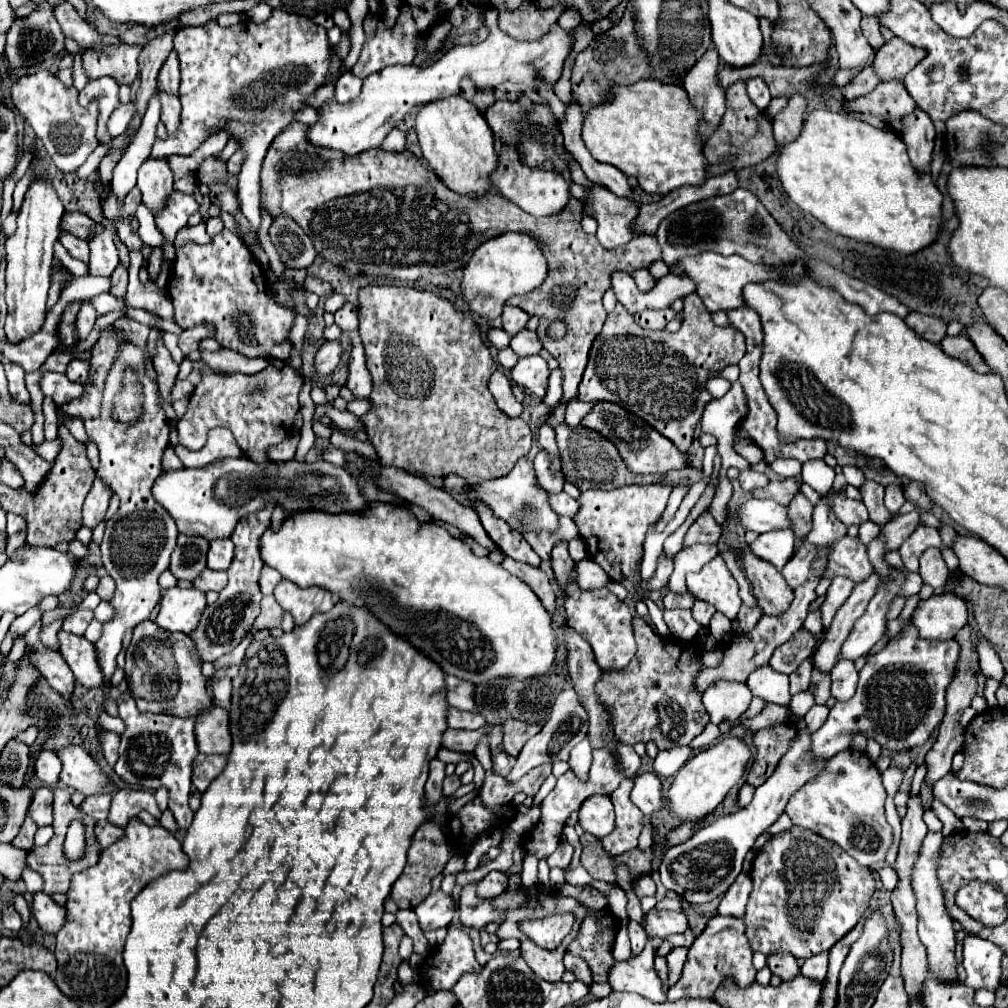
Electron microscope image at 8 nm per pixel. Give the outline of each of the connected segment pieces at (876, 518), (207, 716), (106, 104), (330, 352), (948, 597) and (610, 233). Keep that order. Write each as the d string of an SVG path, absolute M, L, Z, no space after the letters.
M866 480L860 486L860 494L862 494L862 502L868 508L870 520L884 526L892 518L892 514L884 506L884 486L874 482L874 480Z
M214 706L196 716L198 748L204 754L228 754L232 750L230 714L226 708Z
M98 78L98 80L90 80L86 84L84 90L80 90L78 96L78 104L82 107L88 106L92 98L100 100L100 120L98 120L98 140L100 144L110 144L114 138L108 134L108 120L112 116L112 112L116 110L116 106L120 106L118 100L118 82L114 82L114 78Z
M332 340L332 342L326 342L316 358L314 358L314 372L320 374L320 376L328 376L334 372L334 368L338 366L340 362L340 356L342 356L342 350L340 350L340 340Z
M934 594L928 600L920 600L912 612L912 626L918 628L918 636L924 640L952 640L958 630L966 624L966 604L954 594Z
M592 182L592 188L586 188L586 202L582 206L584 216L596 218L596 237L604 248L618 248L632 238L628 226L638 214L634 202L618 198L604 186Z

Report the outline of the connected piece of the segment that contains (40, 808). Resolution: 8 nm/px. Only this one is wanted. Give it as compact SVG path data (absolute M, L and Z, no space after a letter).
M40 786L34 790L34 798L32 798L28 816L38 826L52 824L52 790L48 786Z

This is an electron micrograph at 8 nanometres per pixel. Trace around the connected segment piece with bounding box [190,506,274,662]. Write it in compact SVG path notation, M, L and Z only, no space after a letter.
M266 506L266 508L258 510L258 514L252 514L250 518L242 518L242 522L238 522L238 526L234 528L234 534L230 536L236 546L234 560L232 560L230 568L226 570L230 580L228 580L226 588L220 592L220 598L214 604L206 606L198 626L194 628L194 634L190 634L202 660L214 662L216 658L232 652L242 642L242 638L248 634L252 622L260 614L262 592L260 592L258 578L260 578L260 570L264 564L262 564L262 558L258 552L258 540L260 540L262 532L266 530L266 526L270 524L272 512L274 512L274 506Z

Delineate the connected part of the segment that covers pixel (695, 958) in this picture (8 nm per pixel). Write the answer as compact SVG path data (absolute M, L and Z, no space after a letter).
M714 916L690 946L680 982L670 988L668 1000L674 1002L680 998L712 998L726 978L732 978L740 990L746 990L756 980L756 970L752 966L752 948L744 936L742 918Z

